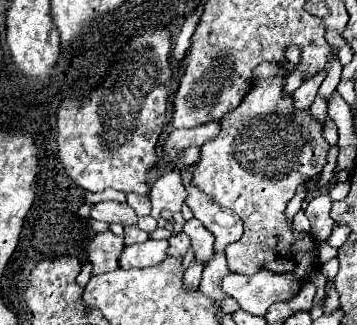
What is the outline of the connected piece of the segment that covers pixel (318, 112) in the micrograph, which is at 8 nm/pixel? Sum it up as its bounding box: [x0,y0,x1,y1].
[309,95,327,121]

